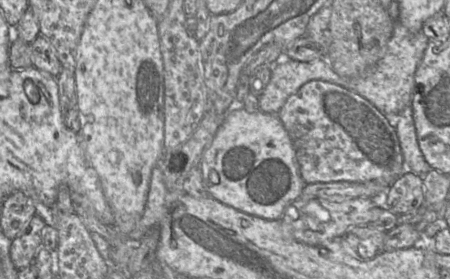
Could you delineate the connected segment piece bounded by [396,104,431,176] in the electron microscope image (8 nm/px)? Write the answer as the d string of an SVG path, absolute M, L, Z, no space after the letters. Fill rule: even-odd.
M411 104L406 106L399 115L396 131L406 170L424 176L431 170L431 167L424 160L419 148Z

